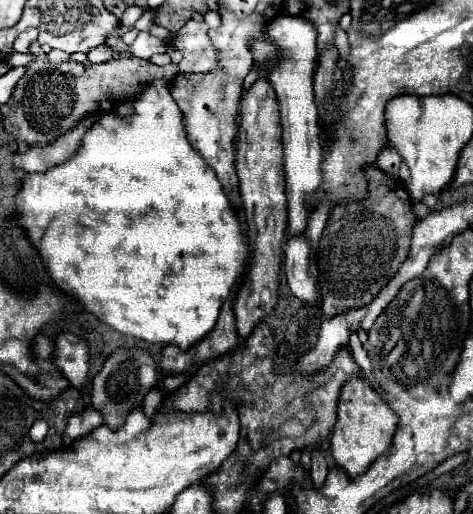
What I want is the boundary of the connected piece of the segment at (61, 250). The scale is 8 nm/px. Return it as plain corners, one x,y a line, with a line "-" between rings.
164,79
150,81
146,85
146,89
136,97
134,111
130,115
120,117
116,113
102,113
98,121
86,131
80,149
66,163
60,163
48,169
46,173
26,175
16,195
16,219
18,225
26,231
34,249
38,251
44,269
54,281
54,285
62,289
66,295
70,295
82,309
86,309
96,319
100,319
102,323
110,325
112,329
124,335
144,339
148,343
160,343
160,345
174,343
180,349
190,349
196,341
200,341
206,333
212,331
212,327
216,325
218,311
222,307
222,299
226,299
232,293
248,261
248,245
246,239
242,237
240,221
234,215
234,211
230,211
230,203
226,201
226,193
222,193
222,185
218,185
216,173
188,143
184,123
182,123
182,113
168,91
168,81

